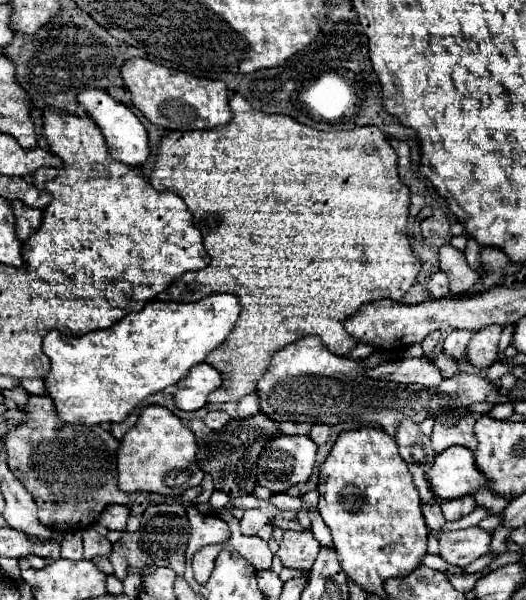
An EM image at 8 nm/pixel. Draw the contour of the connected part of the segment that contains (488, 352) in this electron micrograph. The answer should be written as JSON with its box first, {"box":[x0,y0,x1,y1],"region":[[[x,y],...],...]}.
{"box":[465,325,503,367],"region":[[[489,325],[485,329],[479,329],[465,351],[465,359],[473,365],[473,367],[489,367],[497,361],[497,343],[499,343],[499,335],[501,335],[503,327],[499,325]]]}

